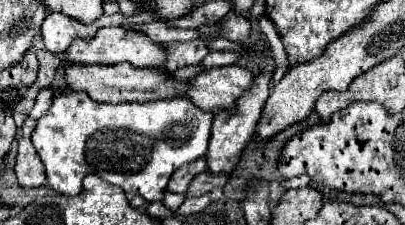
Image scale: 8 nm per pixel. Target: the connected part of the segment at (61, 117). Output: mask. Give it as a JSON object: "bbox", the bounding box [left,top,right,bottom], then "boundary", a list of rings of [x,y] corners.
{"bbox":[32,90,214,202],"boundary":[[[66,90],[62,94],[56,94],[54,100],[52,100],[52,106],[48,108],[48,112],[38,120],[36,124],[36,130],[32,132],[32,144],[38,148],[38,156],[46,168],[46,178],[48,178],[48,186],[54,188],[56,192],[60,194],[68,194],[68,196],[76,196],[82,192],[82,180],[84,176],[88,174],[96,174],[100,176],[104,182],[110,182],[114,186],[120,186],[124,194],[138,194],[142,196],[146,202],[162,202],[164,200],[164,192],[166,192],[166,186],[168,186],[168,180],[170,176],[184,164],[188,162],[194,162],[198,158],[202,158],[208,150],[208,138],[210,138],[210,128],[212,128],[212,118],[214,114],[212,112],[204,112],[200,110],[198,106],[194,106],[190,102],[190,98],[164,98],[164,100],[150,100],[150,102],[120,102],[120,104],[106,104],[106,102],[96,102],[92,100],[86,92],[72,92],[72,90]]]}

